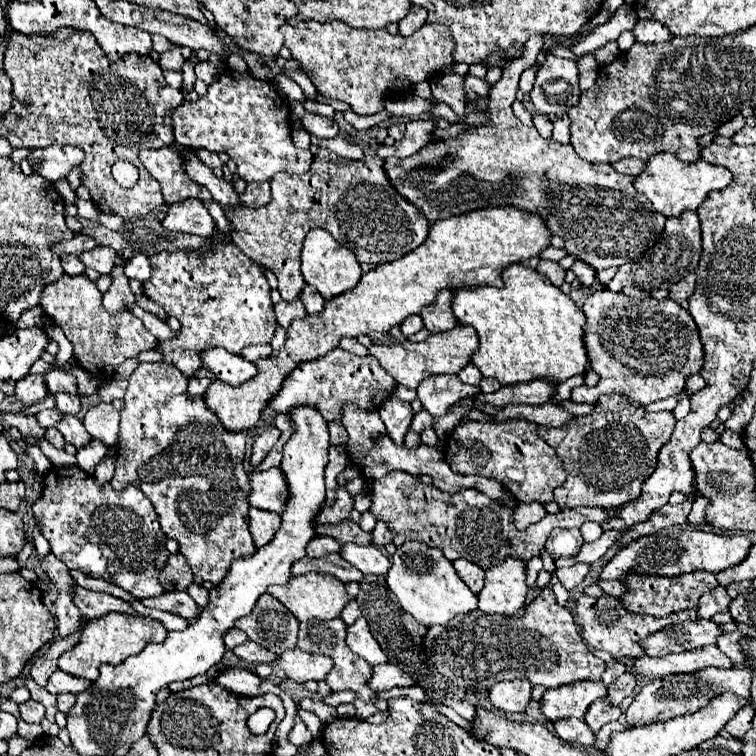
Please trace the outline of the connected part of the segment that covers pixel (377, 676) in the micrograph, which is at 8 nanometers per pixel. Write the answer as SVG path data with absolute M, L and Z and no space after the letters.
M384 663L384 665L376 665L372 679L368 681L368 685L376 691L388 691L392 687L408 687L408 685L416 685L416 681L412 679L412 675L404 673L400 667L392 665L392 663Z

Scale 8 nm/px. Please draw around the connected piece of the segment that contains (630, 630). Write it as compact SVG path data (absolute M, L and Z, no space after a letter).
M580 595L580 599L576 601L576 623L580 627L580 635L586 641L586 645L590 649L598 649L598 651L606 651L610 653L614 659L624 659L624 657L642 657L646 655L646 651L640 645L640 639L662 631L664 627L682 623L682 621L696 621L698 619L698 609L684 609L684 611L676 611L668 617L652 617L652 615L640 615L634 611L628 611L624 607L624 603L612 595L602 595L598 599L594 597L586 597Z

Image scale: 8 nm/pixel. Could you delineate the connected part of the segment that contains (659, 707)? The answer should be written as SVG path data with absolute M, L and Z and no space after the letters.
M706 667L706 669L694 671L694 673L652 679L634 697L632 705L626 711L626 721L630 727L664 723L664 721L674 719L678 715L688 715L688 713L694 713L694 711L706 707L714 697L718 697L726 691L734 693L736 697L750 699L750 683L752 683L752 671L748 671L748 667L730 667L730 669Z

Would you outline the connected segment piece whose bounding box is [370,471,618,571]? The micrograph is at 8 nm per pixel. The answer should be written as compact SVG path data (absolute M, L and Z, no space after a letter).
M390 471L382 479L376 479L372 485L372 507L370 513L382 517L390 531L394 533L394 543L402 545L404 541L420 541L432 547L440 547L446 559L454 561L464 557L484 571L492 567L496 561L504 561L508 557L522 559L528 563L532 557L540 555L544 541L550 531L556 527L580 527L586 521L606 523L618 511L600 509L600 507L578 507L574 511L562 509L560 513L546 515L540 523L530 525L526 531L518 531L512 523L512 515L508 507L500 507L500 503L492 503L480 491L460 491L460 493L442 493L434 485L424 485L416 477L404 471Z

